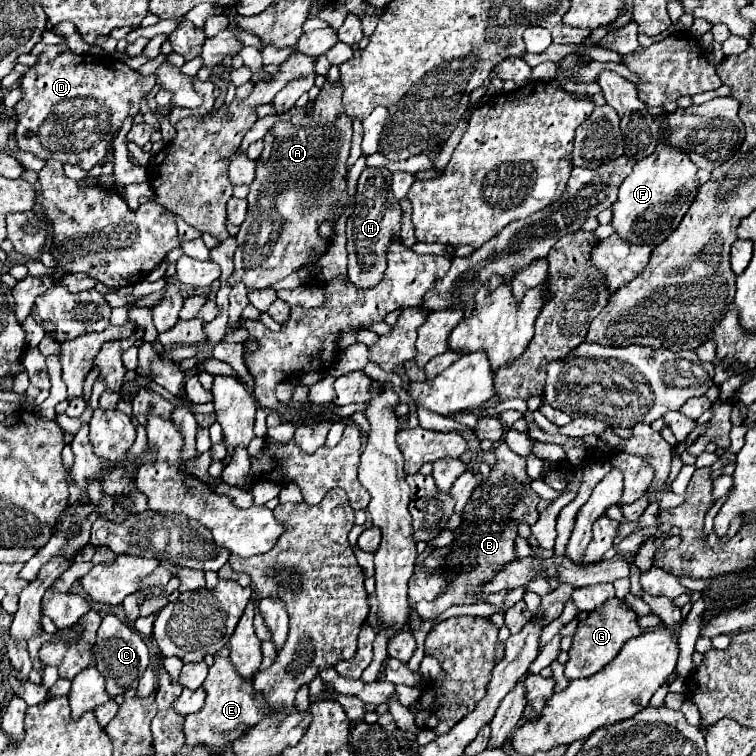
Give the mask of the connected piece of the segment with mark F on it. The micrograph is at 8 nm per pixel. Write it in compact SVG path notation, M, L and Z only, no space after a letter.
M665 138L659 140L657 150L649 160L639 160L633 172L619 188L619 200L613 204L615 232L631 244L661 244L683 220L691 202L699 190L697 166L689 160L687 152L679 146L671 146Z

